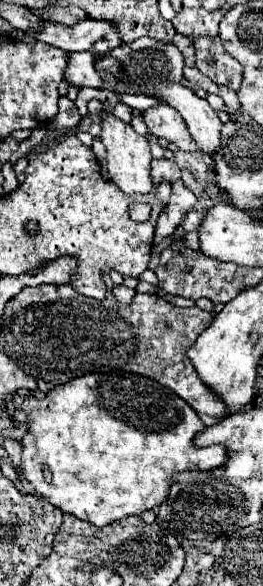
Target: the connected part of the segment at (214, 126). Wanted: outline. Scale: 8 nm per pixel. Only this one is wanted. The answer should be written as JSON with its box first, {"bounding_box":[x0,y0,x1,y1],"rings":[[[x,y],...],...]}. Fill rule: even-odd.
{"bounding_box":[139,83,223,157],"rings":[[[159,83],[149,87],[139,87],[139,91],[145,95],[155,95],[159,99],[165,99],[167,105],[177,109],[183,115],[187,129],[191,137],[195,139],[197,147],[209,157],[215,155],[215,151],[221,145],[223,123],[205,99],[197,97],[191,89],[177,83]]]}

